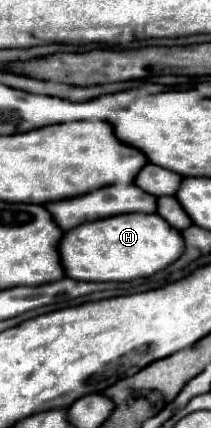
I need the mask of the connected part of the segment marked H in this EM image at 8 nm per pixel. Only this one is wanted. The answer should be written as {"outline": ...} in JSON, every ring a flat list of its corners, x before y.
{"outline":[[126,213,122,217,108,217,106,221,94,221,94,225,82,225,70,233,64,233,58,249,66,277,74,277,76,281,130,281,150,277,166,269,170,263,178,261,184,253,184,241,182,233,174,229,170,223,162,221,162,217,156,213]]}

